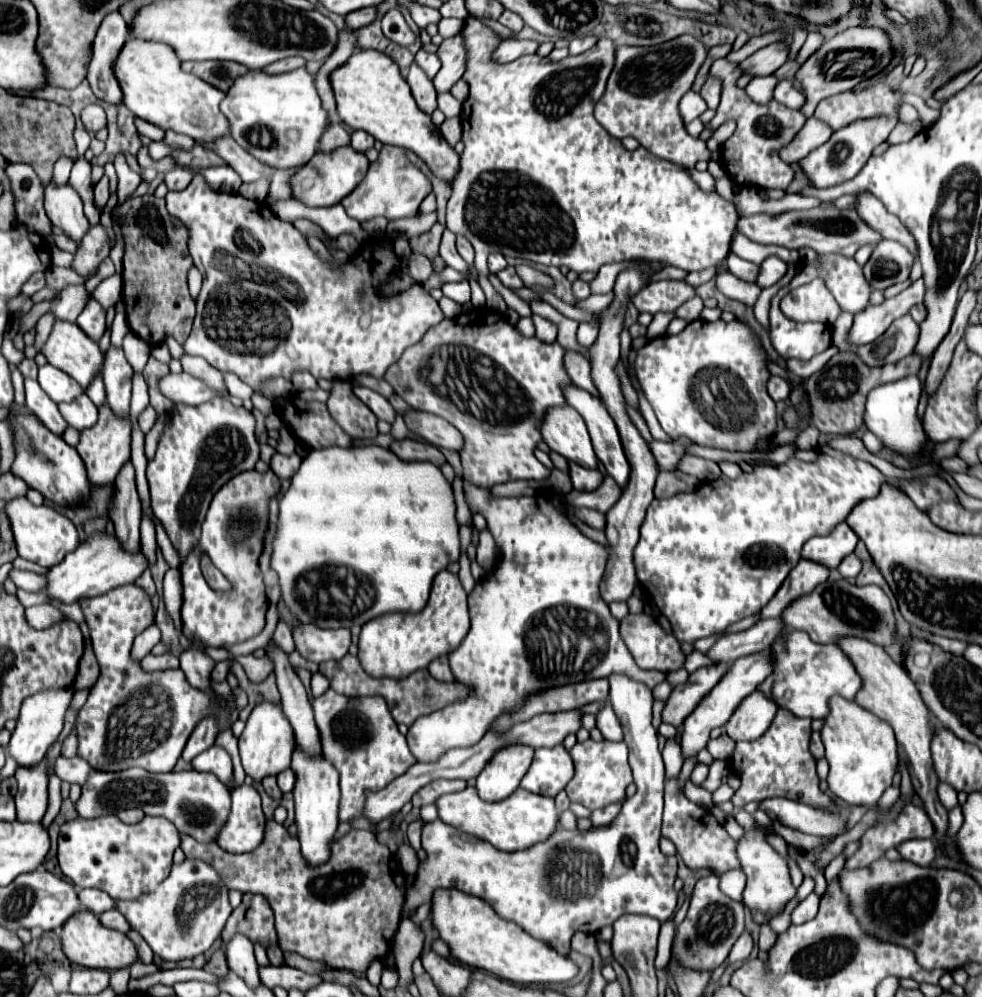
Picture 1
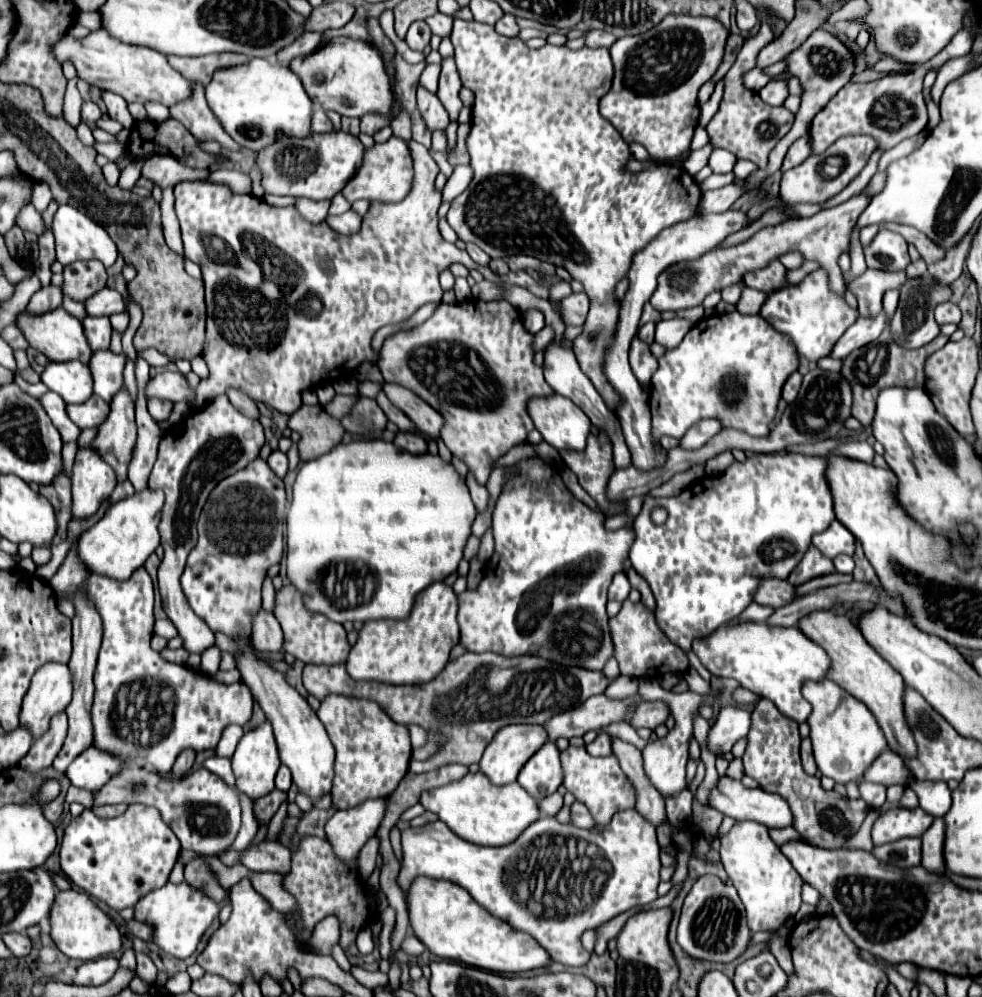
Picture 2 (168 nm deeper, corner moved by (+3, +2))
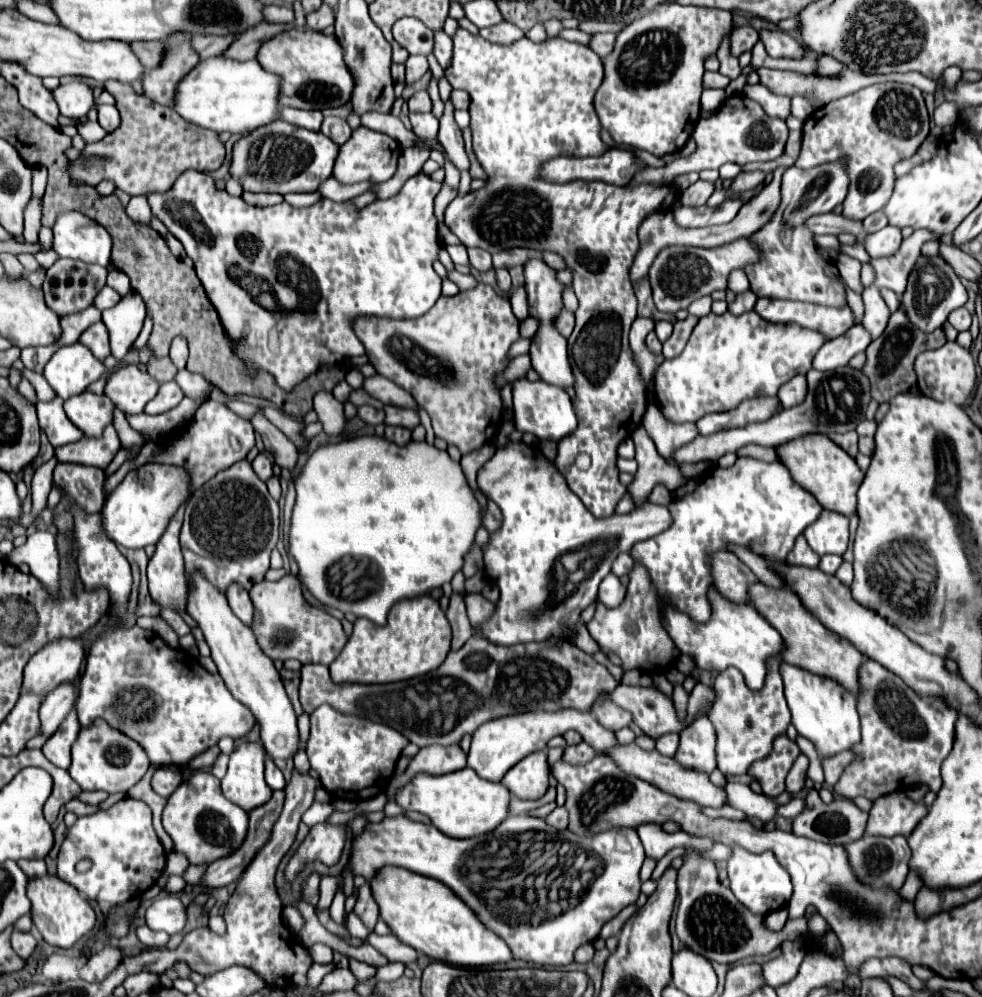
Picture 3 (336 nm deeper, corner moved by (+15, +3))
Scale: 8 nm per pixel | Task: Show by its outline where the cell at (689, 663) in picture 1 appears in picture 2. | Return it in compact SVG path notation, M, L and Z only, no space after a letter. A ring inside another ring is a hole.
M754 621L722 625L708 637L696 639L692 651L712 675L736 679L746 689L770 699L786 717L798 723L804 723L810 715L810 705L800 693L802 681L820 681L830 667L822 647L810 641L798 627L774 627Z

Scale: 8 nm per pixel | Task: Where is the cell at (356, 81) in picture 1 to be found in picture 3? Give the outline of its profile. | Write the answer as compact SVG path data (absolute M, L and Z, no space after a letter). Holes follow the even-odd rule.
M292 30L284 32L284 36L276 36L262 44L258 52L258 60L264 70L274 72L282 78L280 104L302 108L302 110L326 110L338 108L352 100L352 90L356 80L350 68L344 62L344 50L334 36L320 32L302 32Z

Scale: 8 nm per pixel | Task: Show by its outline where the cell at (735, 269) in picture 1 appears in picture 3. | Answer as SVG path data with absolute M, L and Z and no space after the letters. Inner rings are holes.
M844 158L836 162L826 162L816 168L800 170L790 166L782 174L782 202L772 220L760 228L752 236L756 244L760 244L760 262L744 268L750 290L756 296L784 298L784 300L800 300L812 304L828 304L828 306L844 306L844 282L830 280L824 276L824 266L828 264L816 254L812 244L812 232L802 226L802 222L812 214L830 212L834 206L842 204L848 190L848 172L844 168Z

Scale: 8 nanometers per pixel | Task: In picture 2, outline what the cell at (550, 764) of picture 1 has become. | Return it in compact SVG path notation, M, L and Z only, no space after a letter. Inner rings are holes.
M548 741L534 753L532 759L522 767L518 783L536 799L552 795L562 785L562 765L558 747Z

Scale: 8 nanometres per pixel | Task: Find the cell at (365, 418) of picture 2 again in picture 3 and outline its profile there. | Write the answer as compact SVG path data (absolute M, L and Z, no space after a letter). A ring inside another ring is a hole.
M360 406L360 408L358 408L358 418L364 420L366 424L376 426L376 424L384 422L384 412L382 412L382 410L376 410L376 408L372 408L372 406Z

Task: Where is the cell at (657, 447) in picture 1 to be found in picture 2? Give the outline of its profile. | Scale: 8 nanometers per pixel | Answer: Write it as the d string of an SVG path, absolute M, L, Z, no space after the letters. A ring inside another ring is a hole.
M704 419L704 421L696 423L682 437L682 445L680 447L684 447L684 449L700 449L704 443L708 443L720 431L722 431L722 423L718 419Z

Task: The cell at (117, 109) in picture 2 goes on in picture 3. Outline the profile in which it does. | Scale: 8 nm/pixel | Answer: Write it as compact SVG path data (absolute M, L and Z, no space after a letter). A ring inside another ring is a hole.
M100 104L98 106L98 122L106 132L114 132L120 126L120 116L118 110L114 106L108 104Z

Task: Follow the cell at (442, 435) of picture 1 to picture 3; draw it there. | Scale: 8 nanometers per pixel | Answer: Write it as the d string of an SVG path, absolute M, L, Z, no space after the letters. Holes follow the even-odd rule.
M370 376L364 380L364 390L384 402L384 404L392 404L392 406L400 406L400 408L412 408L414 412L418 412L418 404L416 400L412 400L412 394L410 392L404 392L404 388L400 388L398 384L390 382L388 378L384 376Z

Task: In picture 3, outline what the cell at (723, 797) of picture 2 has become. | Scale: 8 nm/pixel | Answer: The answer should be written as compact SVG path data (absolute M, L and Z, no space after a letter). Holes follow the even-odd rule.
M626 744L626 746L616 746L608 752L610 758L616 760L616 764L620 768L624 768L626 774L632 774L632 776L638 776L642 780L648 780L650 784L658 786L660 790L664 792L670 792L678 798L684 798L684 800L692 800L696 802L698 806L712 806L712 808L724 808L728 806L728 798L726 798L726 790L722 786L716 786L712 780L710 780L710 774L706 772L700 772L700 770L692 770L692 768L684 768L678 760L674 758L668 758L668 756L662 756L658 750L652 750L652 752L644 752L640 750L636 744Z

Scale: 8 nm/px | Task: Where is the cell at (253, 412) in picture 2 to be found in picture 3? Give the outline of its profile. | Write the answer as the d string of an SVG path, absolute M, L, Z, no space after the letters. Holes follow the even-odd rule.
M262 412L252 414L250 418L254 430L262 436L262 442L266 446L266 450L274 456L274 462L282 468L294 468L296 458L298 458L298 450L296 446L286 438L286 434L282 434L276 426L272 426L268 422L268 418Z

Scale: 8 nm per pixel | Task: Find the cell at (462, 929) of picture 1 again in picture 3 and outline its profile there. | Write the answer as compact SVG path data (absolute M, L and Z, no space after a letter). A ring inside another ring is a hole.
M386 866L372 880L372 892L380 906L380 918L390 926L390 930L404 944L412 946L418 952L424 952L426 956L430 956L434 960L456 964L456 966L492 966L492 964L514 960L508 944L504 944L504 940L500 940L500 936L496 936L490 928L484 928L484 924L480 924L480 918L476 916L476 912L470 912L468 904L464 904L464 900L460 900L440 880L420 876L420 874L414 874L404 868Z

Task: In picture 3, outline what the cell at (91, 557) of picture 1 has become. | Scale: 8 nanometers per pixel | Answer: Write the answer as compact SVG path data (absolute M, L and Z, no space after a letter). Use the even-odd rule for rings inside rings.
M144 464L126 474L126 478L118 484L118 488L110 494L106 500L100 516L102 516L102 532L108 540L116 542L124 548L144 548L146 544L156 544L160 534L166 530L166 524L170 516L176 512L176 508L182 504L182 500L188 496L188 476L184 468L166 466L166 464Z

